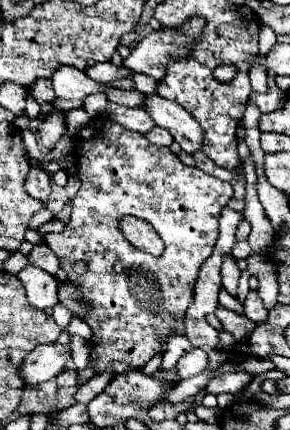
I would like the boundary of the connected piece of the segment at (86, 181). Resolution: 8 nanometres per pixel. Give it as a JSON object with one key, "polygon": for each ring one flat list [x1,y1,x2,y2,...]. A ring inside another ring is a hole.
{"polygon":[[93,119,77,139,77,173,81,177,81,189,73,199,71,223,63,233,45,235,47,245,55,251,61,267,67,271,69,281,77,281,79,299,91,305,91,313,83,319,93,329,91,361,95,361,95,371,101,373,107,367,115,373,123,373,127,367,143,367,155,353,163,351,161,341,169,337,171,329,185,333,181,319,189,303,193,301,193,287,201,263,211,255,213,245,219,237,219,213,233,197,233,187,221,179,215,179,201,169,187,167,179,161,169,147,151,145,145,135,129,131,109,119],[123,215,133,215,145,219,165,243,161,257,151,257,135,249,121,231,115,227],[77,261,87,263,87,273,77,275,73,265]]}

